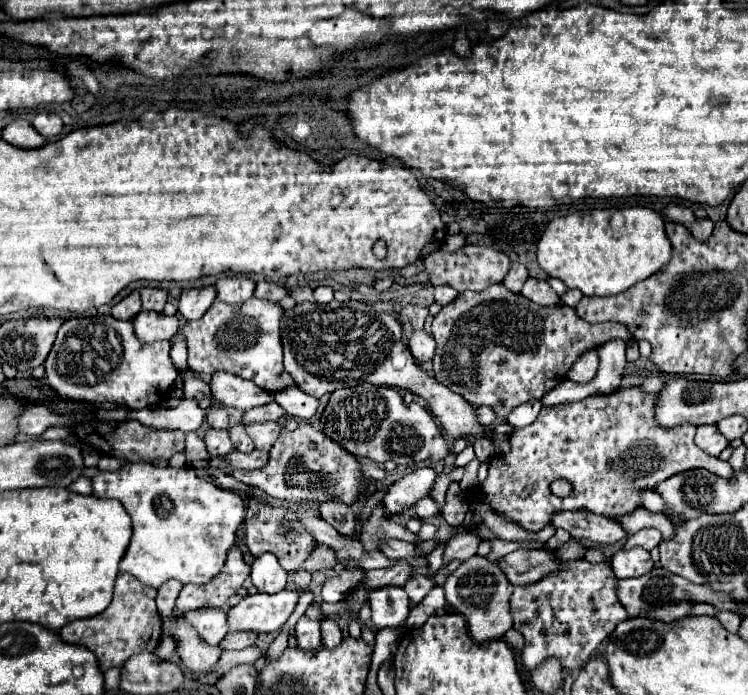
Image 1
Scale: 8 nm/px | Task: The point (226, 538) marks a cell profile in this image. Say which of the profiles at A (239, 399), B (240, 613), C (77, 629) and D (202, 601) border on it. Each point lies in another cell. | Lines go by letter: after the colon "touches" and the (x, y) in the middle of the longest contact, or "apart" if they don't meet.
A: apart
B: apart
C: touches (138, 579)
D: touches (218, 572)

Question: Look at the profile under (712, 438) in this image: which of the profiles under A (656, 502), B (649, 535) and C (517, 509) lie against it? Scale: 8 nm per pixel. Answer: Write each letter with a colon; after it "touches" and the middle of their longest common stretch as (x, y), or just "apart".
A: apart
B: apart
C: touches (700, 447)

